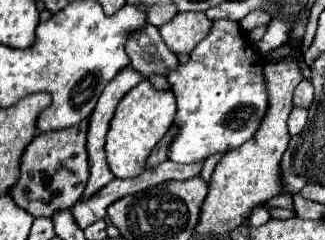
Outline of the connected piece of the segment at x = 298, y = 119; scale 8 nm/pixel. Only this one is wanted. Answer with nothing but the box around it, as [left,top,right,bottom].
[288,107,308,135]

